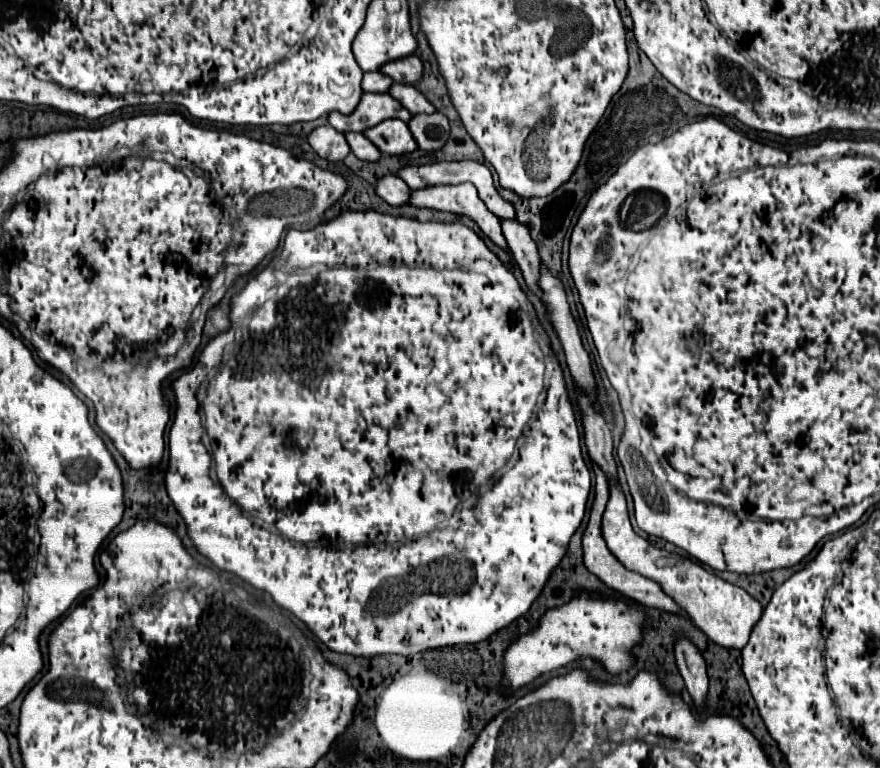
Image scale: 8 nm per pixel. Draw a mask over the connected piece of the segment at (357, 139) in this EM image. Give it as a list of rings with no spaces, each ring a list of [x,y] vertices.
[[[345,132],[345,138],[347,138],[347,144],[351,146],[351,152],[353,152],[359,160],[367,160],[367,162],[379,160],[381,152],[379,152],[377,146],[371,144],[363,134],[357,134],[357,132]]]

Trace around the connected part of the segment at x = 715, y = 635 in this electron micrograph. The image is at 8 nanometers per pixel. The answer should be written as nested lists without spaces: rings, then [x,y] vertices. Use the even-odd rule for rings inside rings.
[[[611,482],[609,488],[611,488],[611,498],[609,498],[607,510],[603,514],[603,536],[605,536],[609,550],[617,556],[617,560],[627,570],[639,572],[645,578],[655,580],[663,588],[663,592],[667,596],[671,596],[679,604],[679,608],[685,610],[689,614],[689,618],[713,642],[717,642],[719,646],[725,646],[725,648],[741,650],[747,644],[755,622],[761,618],[763,606],[755,598],[751,598],[743,588],[721,580],[719,576],[701,568],[697,562],[651,546],[645,538],[641,538],[631,528],[631,522],[627,516],[627,506],[625,506],[625,496],[623,496],[619,484]],[[679,574],[683,574],[683,576],[679,578]]]

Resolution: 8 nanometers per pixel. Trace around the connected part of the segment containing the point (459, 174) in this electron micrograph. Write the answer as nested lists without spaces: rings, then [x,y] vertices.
[[[451,160],[451,162],[433,162],[433,164],[423,164],[423,166],[403,166],[401,170],[397,170],[397,176],[413,190],[413,188],[425,188],[425,186],[437,186],[437,184],[461,184],[461,182],[471,182],[475,184],[479,198],[485,202],[485,206],[499,218],[515,218],[515,210],[509,202],[505,202],[499,192],[495,190],[493,184],[493,176],[489,172],[487,166],[483,166],[481,162],[473,162],[473,160]]]

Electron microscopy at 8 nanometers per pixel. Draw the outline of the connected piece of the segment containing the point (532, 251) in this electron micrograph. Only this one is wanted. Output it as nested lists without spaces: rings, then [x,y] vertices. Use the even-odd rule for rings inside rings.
[[[501,220],[501,230],[503,236],[507,240],[509,250],[513,252],[515,262],[519,264],[527,286],[541,296],[541,290],[537,288],[537,276],[539,276],[539,264],[541,258],[537,254],[537,246],[529,236],[529,228],[525,228],[523,224],[519,224],[517,220]]]

